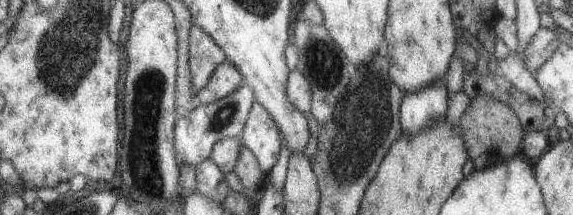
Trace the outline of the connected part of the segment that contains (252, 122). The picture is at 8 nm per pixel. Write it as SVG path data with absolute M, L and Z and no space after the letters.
M257 100L251 107L241 139L257 157L261 171L267 175L279 159L282 135L273 117Z

